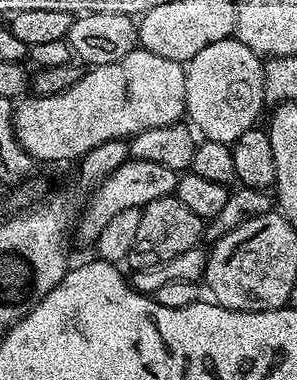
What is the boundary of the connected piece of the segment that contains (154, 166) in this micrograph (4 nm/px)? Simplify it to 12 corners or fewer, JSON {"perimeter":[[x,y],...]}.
{"perimeter":[[128,159],[90,193],[77,236],[174,193],[180,173]]}

